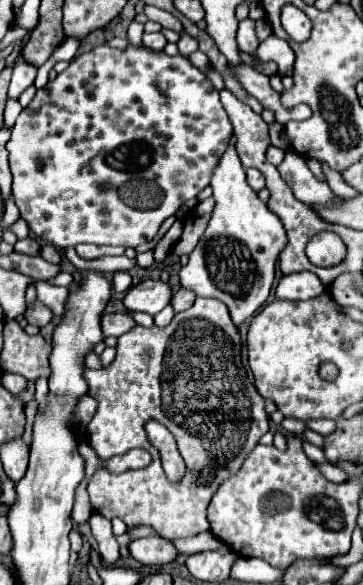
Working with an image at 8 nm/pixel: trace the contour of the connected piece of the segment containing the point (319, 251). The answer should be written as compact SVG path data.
M318 232L306 246L306 256L314 266L338 266L346 256L344 242L334 232Z

